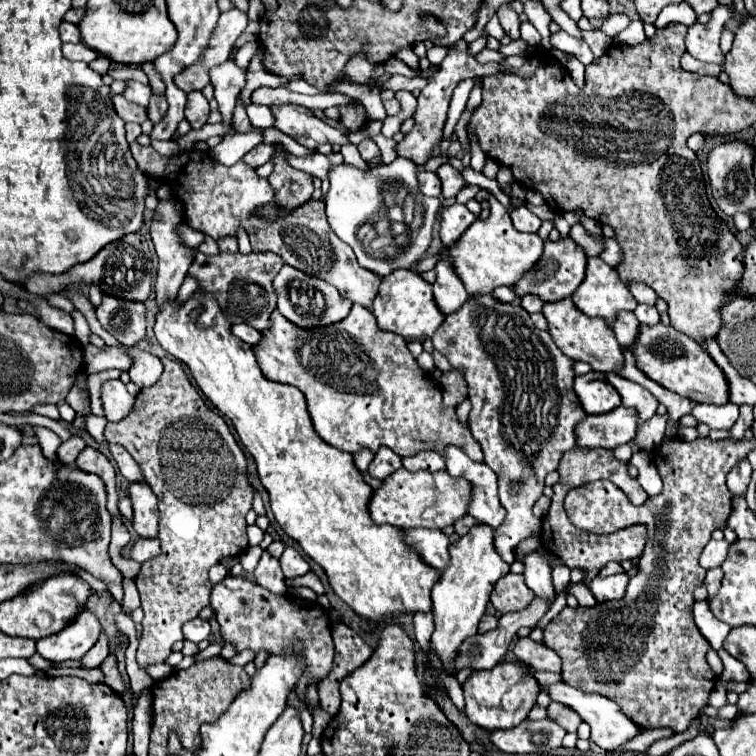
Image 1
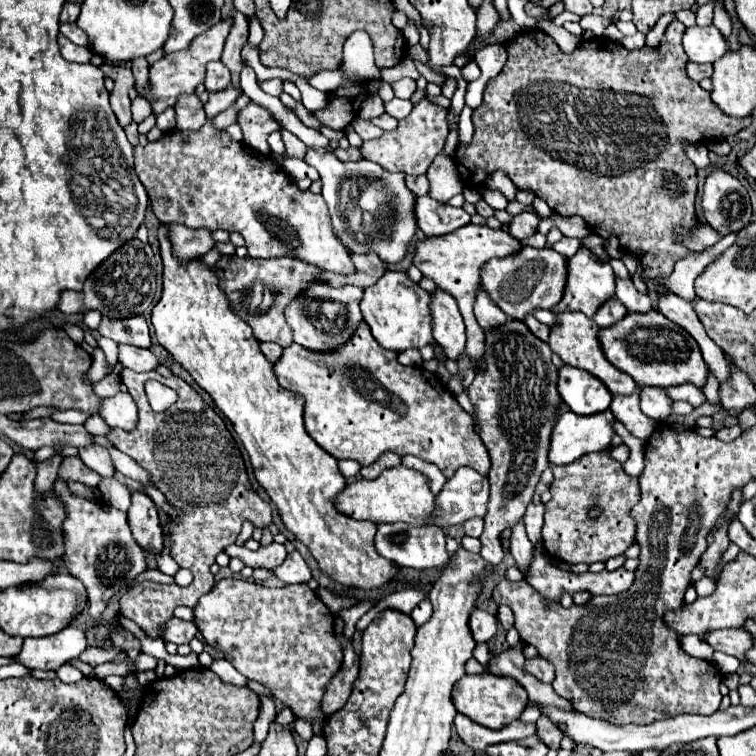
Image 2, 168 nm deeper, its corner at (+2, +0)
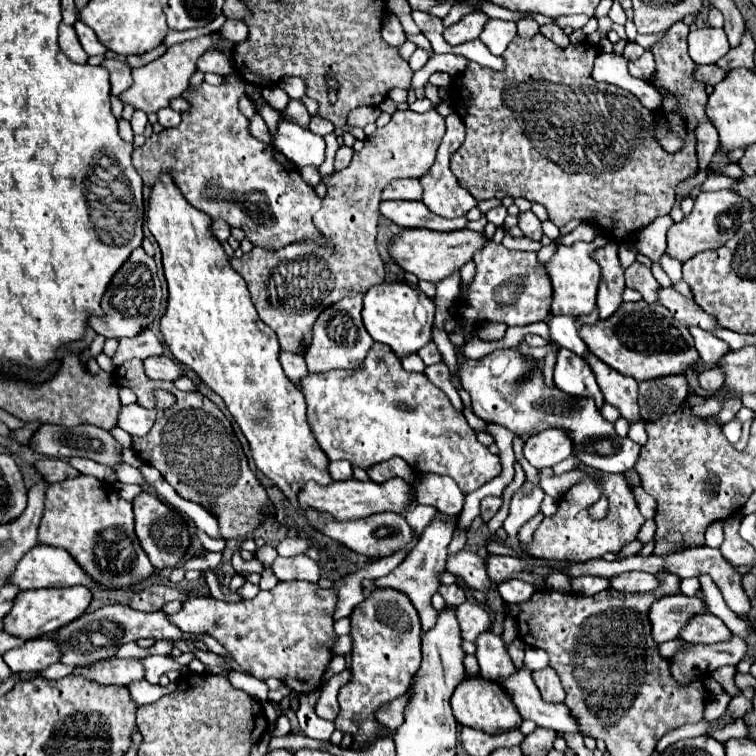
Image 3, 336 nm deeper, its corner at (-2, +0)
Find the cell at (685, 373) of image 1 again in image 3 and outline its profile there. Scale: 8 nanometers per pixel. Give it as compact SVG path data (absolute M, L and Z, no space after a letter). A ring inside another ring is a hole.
M646 301L622 303L620 311L616 311L612 319L598 321L596 325L584 325L578 333L598 359L636 381L682 375L688 369L698 367L700 359L688 327L672 317L658 317L658 305L650 305Z

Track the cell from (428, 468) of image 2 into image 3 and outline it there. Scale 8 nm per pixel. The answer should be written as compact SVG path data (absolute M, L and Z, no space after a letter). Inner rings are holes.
M420 475L416 483L416 497L422 505L432 505L448 515L458 515L464 505L464 493L444 475Z

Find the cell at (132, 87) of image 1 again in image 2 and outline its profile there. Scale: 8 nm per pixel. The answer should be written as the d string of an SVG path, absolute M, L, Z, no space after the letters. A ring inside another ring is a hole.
M136 97L132 101L132 121L134 123L142 123L148 115L152 115L152 109L150 109L150 103L142 97Z

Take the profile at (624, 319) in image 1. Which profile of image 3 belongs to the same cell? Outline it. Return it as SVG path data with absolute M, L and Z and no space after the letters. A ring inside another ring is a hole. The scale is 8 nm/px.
M608 243L602 249L594 251L594 259L602 267L604 279L600 281L598 291L598 313L600 319L612 317L622 305L622 291L624 291L624 269L618 261L618 245Z

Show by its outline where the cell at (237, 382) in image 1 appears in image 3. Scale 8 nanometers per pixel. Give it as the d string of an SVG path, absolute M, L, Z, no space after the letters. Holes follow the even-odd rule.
M162 175L160 181L156 181L148 205L148 229L162 249L162 265L170 293L166 313L160 319L160 331L164 335L164 341L170 347L174 359L194 369L198 377L224 399L228 411L232 413L234 421L240 425L242 433L250 443L256 467L284 493L284 497L290 501L296 513L308 521L318 519L324 523L332 523L336 519L330 513L312 509L308 511L302 509L298 503L298 493L304 487L304 481L314 479L320 485L330 485L334 481L328 471L330 461L320 449L320 445L314 441L314 435L308 427L304 395L284 375L280 367L278 361L280 345L276 343L276 333L266 323L260 321L256 307L250 301L250 293L246 289L244 279L232 269L220 241L216 241L208 231L210 223L212 221L208 219L208 215L194 209L188 201L182 199L178 187L172 183L168 175Z

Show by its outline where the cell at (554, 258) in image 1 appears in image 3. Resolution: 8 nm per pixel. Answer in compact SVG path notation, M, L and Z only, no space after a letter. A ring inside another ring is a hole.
M488 243L474 259L476 275L464 299L462 317L472 323L498 321L506 325L530 325L544 321L550 315L552 305L552 281L546 273L546 265L538 261L534 251L510 251L504 245Z

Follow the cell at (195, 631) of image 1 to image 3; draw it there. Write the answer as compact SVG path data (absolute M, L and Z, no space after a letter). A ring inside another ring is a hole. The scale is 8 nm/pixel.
M106 605L98 611L92 611L88 615L78 617L76 621L68 623L66 627L62 627L56 635L56 641L60 643L60 651L64 651L64 661L66 665L84 665L96 659L106 659L112 657L120 645L128 643L128 641L136 641L140 637L152 637L152 639L172 639L172 641L202 641L207 648L220 656L228 656L229 653L214 639L206 634L184 633L182 629L178 629L164 611L158 613L140 613L140 611L132 611L128 605Z

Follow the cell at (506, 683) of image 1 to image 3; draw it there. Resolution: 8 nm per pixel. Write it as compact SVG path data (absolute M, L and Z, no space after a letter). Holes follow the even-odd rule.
M468 677L460 683L460 687L456 687L452 699L452 711L456 715L456 721L460 725L468 725L486 733L502 733L502 731L510 731L510 729L518 729L522 719L520 713L516 711L516 705L512 703L512 697L508 695L508 691L500 685L494 683L490 679L476 679L476 677Z

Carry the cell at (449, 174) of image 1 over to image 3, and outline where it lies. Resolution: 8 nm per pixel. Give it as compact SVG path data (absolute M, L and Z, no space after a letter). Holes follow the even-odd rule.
M446 119L446 135L442 139L436 161L434 161L432 169L424 175L424 179L420 177L420 183L424 187L424 203L426 203L426 207L432 209L436 215L450 217L450 219L466 215L468 211L478 205L478 201L465 188L460 186L458 179L454 177L454 173L450 171L450 157L454 155L454 151L458 147L458 141L464 141L464 123L462 123L462 119Z

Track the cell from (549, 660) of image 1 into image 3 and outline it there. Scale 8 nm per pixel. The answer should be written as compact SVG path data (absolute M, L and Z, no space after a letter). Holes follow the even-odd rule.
M552 667L532 671L532 679L534 679L536 687L540 689L540 693L544 695L544 699L548 699L552 703L564 701L564 689L562 689L560 679L558 679L558 675L556 675L556 671Z

